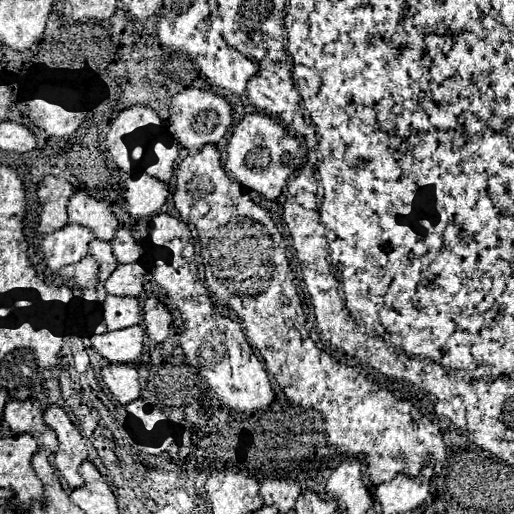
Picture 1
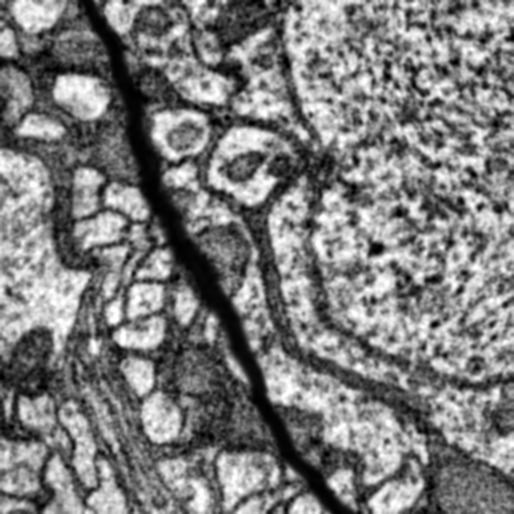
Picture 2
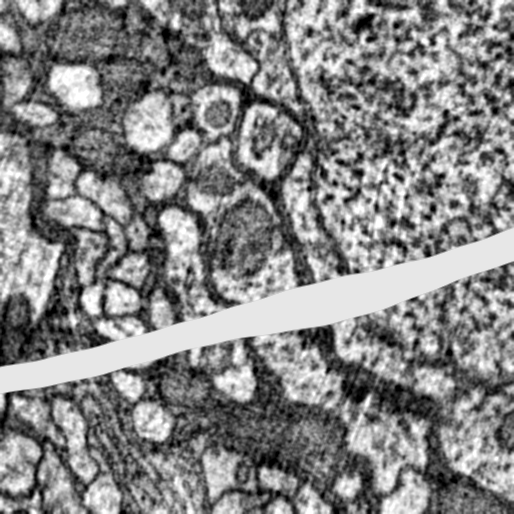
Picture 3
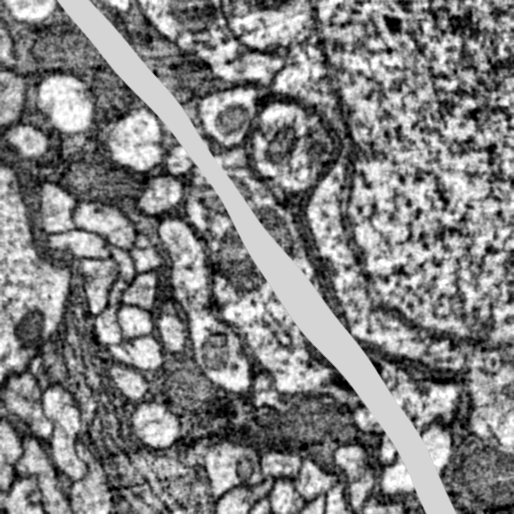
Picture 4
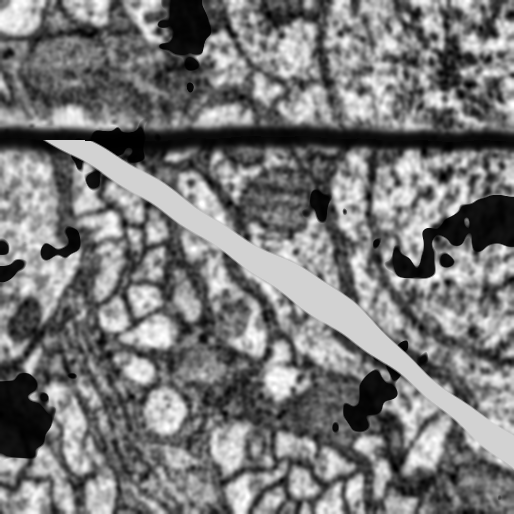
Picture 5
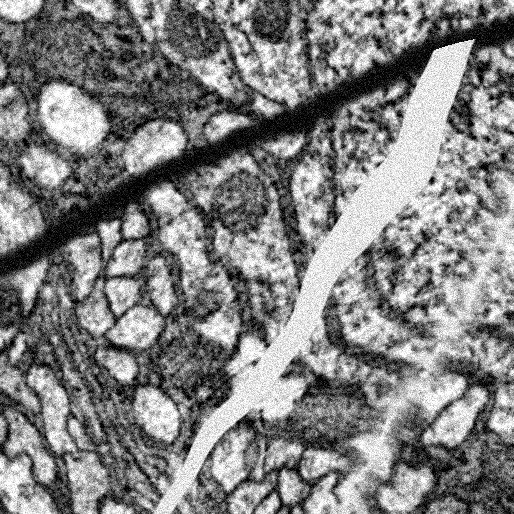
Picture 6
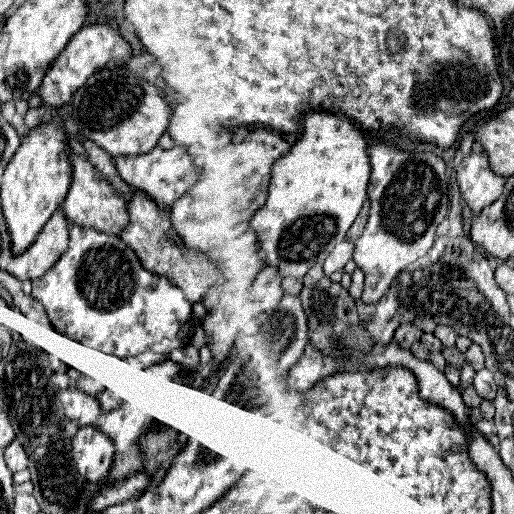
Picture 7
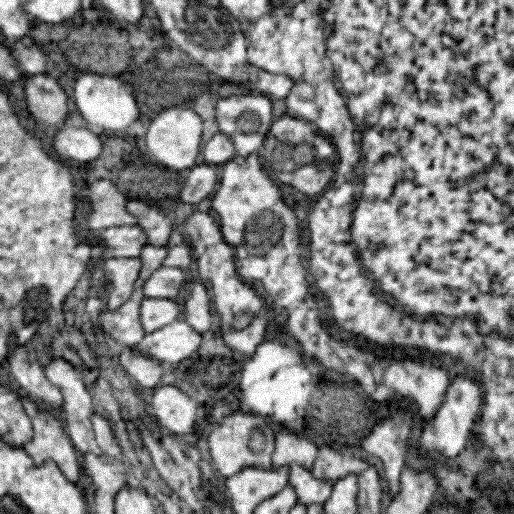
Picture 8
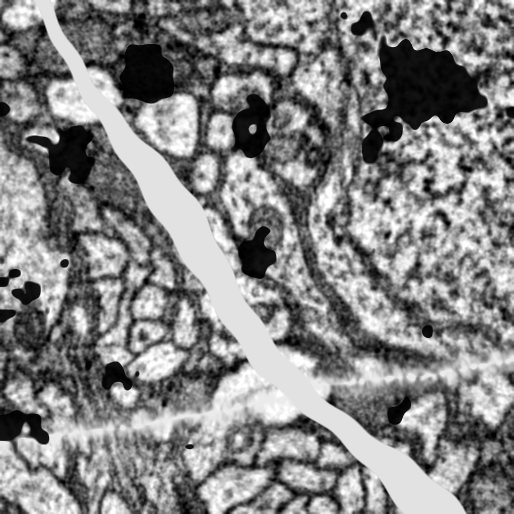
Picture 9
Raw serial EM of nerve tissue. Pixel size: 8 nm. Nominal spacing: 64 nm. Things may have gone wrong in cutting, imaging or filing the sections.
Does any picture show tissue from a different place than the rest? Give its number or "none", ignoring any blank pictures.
7

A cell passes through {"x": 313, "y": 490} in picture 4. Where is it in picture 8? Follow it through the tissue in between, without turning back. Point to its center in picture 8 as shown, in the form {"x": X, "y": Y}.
{"x": 331, "y": 466}

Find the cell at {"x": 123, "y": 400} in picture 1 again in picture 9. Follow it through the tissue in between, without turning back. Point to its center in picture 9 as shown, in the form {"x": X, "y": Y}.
{"x": 126, "y": 394}

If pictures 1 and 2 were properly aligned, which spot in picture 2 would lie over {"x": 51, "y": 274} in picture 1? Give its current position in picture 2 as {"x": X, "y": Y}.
{"x": 71, "y": 259}

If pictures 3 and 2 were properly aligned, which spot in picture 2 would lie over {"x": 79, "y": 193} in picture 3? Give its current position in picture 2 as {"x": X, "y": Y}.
{"x": 113, "y": 207}

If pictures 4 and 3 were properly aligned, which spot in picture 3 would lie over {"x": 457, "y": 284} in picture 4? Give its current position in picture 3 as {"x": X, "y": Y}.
{"x": 445, "y": 299}

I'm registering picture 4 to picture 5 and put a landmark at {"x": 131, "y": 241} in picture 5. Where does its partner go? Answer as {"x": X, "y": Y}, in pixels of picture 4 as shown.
{"x": 125, "y": 264}

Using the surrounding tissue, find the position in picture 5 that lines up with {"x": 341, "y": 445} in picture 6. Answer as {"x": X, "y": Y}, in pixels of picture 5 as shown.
{"x": 353, "y": 442}

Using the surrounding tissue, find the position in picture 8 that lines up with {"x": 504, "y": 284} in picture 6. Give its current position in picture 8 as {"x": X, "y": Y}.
{"x": 481, "y": 280}

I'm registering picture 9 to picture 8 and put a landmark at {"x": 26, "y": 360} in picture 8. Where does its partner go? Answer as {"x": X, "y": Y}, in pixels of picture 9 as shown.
{"x": 19, "y": 388}

